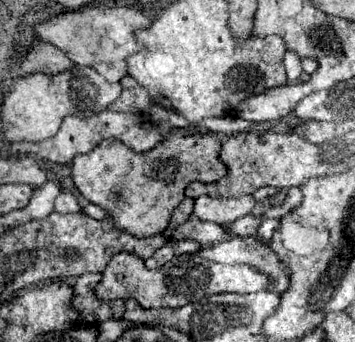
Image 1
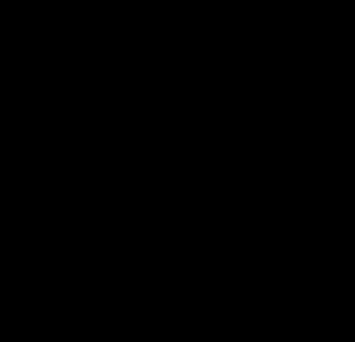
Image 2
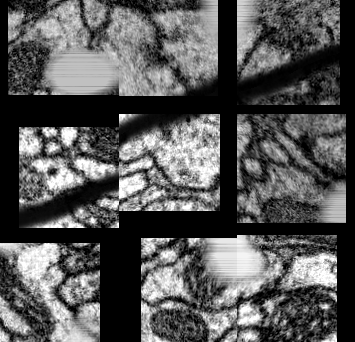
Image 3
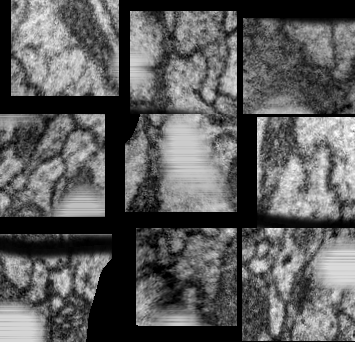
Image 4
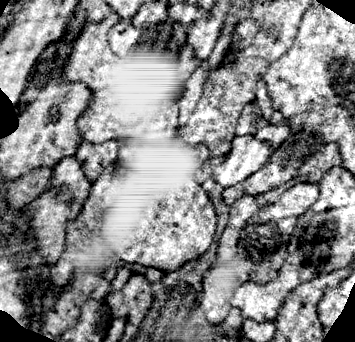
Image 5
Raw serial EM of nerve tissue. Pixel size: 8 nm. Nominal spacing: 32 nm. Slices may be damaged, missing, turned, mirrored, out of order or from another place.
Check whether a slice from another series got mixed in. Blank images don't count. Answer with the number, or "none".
none

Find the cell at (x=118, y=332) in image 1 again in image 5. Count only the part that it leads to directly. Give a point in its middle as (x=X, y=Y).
(x=259, y=333)

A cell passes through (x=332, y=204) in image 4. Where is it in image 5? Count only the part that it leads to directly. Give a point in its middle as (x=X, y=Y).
(x=46, y=132)

